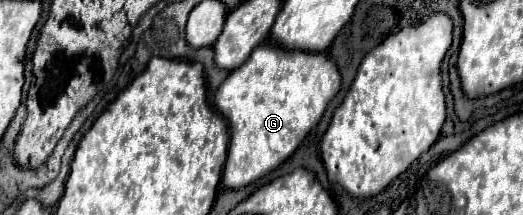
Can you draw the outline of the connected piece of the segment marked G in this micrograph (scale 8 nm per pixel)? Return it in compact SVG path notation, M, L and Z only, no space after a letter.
M262 44L220 84L214 104L230 126L228 158L222 172L226 188L244 188L288 160L318 124L340 88L340 74L326 54L290 52Z

